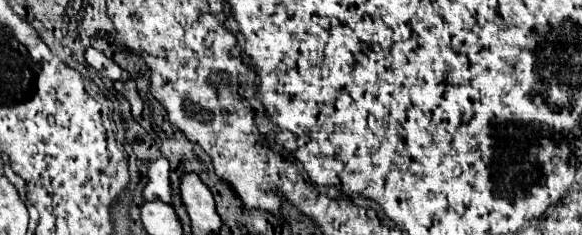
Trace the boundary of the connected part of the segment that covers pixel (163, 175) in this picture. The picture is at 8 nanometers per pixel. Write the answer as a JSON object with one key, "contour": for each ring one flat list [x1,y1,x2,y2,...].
{"contour":[[165,157,157,159,147,169,147,185,143,189,143,199,153,201,161,199,169,203,171,199,171,187,169,187,169,161]]}

